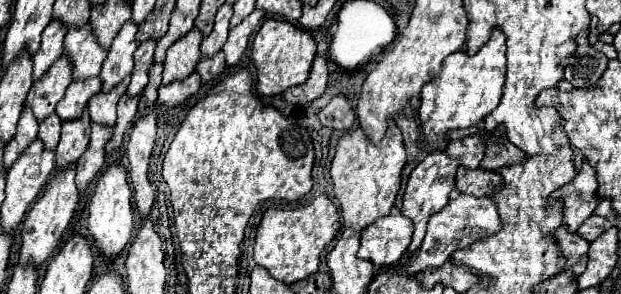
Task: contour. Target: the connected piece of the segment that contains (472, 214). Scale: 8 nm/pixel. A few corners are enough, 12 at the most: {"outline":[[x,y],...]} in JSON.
{"outline":[[459,194],[429,218],[407,272],[501,232],[491,198]]}

